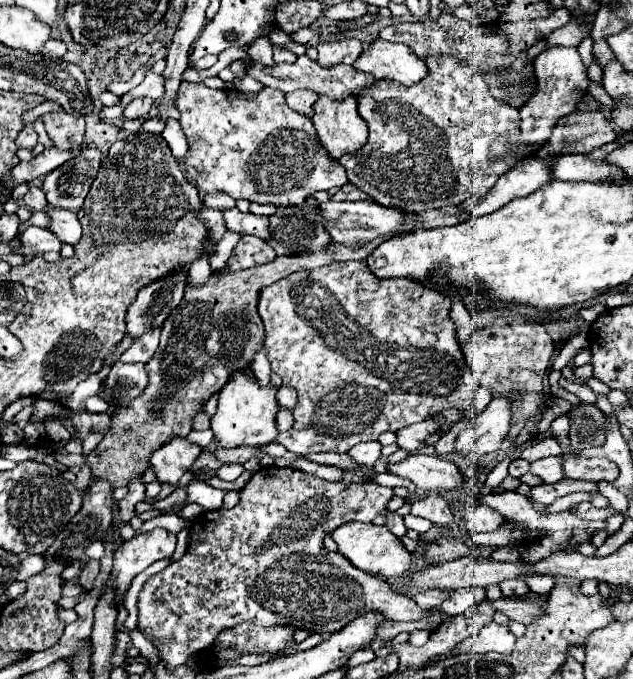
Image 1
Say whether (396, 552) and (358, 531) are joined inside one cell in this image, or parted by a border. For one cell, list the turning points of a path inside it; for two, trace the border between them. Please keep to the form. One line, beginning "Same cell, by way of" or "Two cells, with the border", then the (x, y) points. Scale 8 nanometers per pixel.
Same cell, by way of (378, 543)

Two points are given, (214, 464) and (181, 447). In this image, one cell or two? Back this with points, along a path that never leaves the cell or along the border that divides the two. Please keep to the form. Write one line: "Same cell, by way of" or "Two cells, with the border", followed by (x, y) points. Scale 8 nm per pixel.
Two cells, with the border (189, 471), (190, 467), (202, 454), (202, 449)

